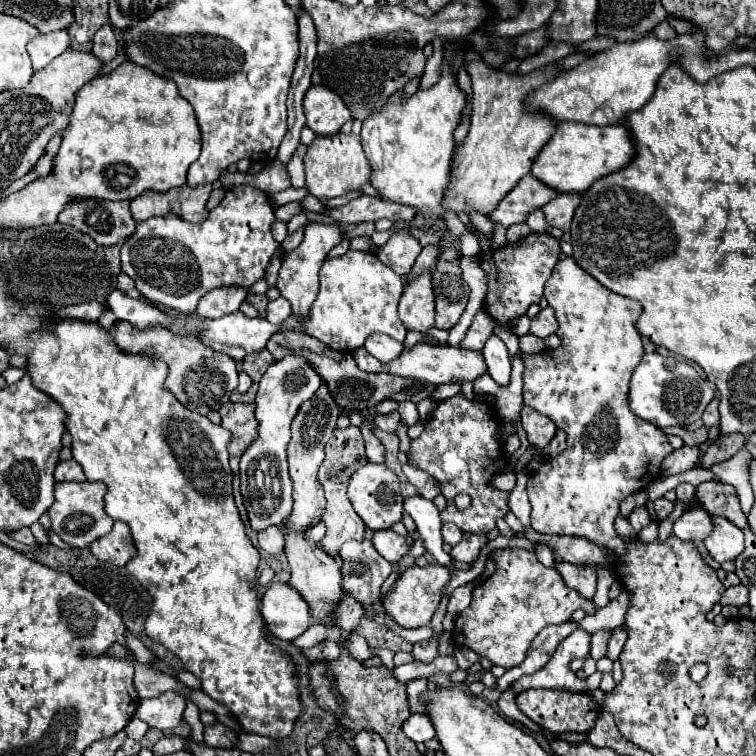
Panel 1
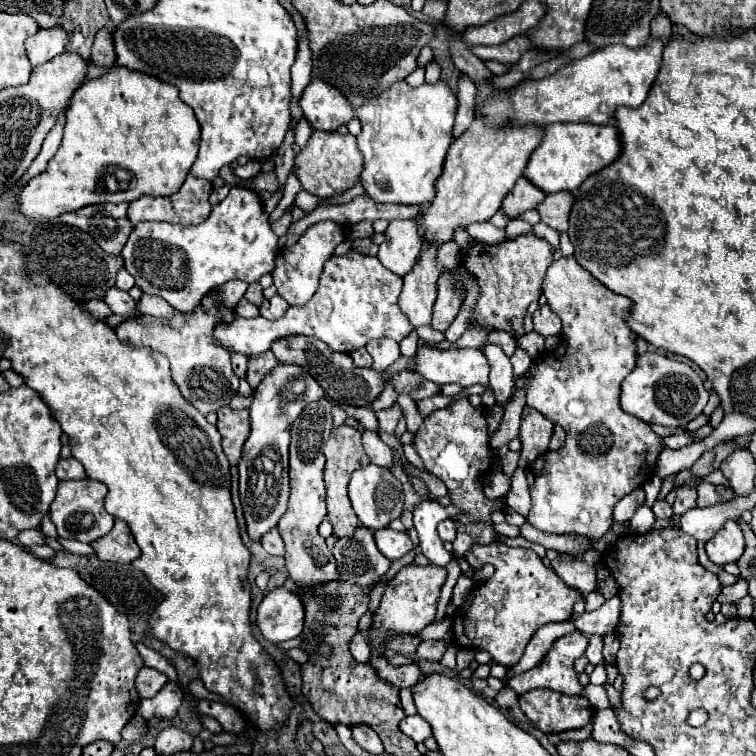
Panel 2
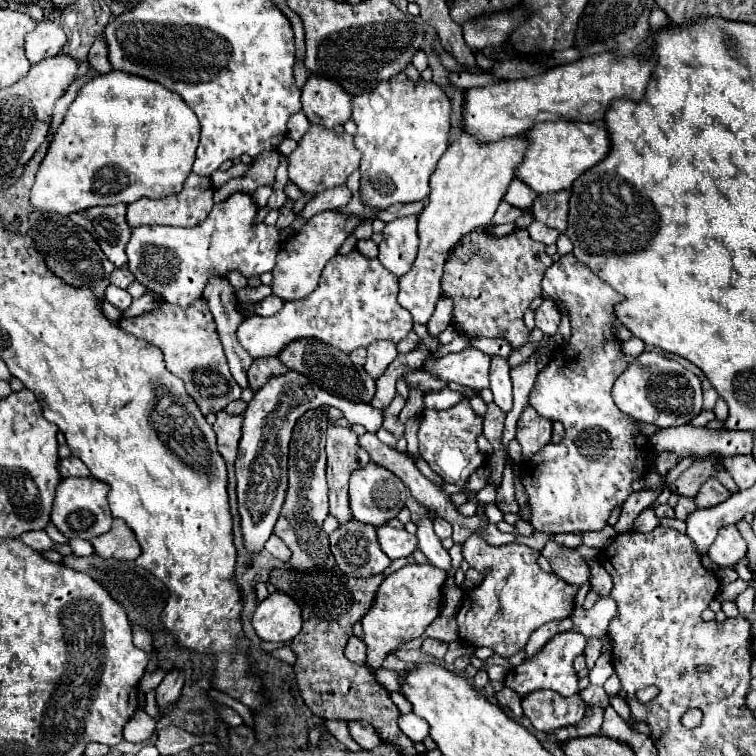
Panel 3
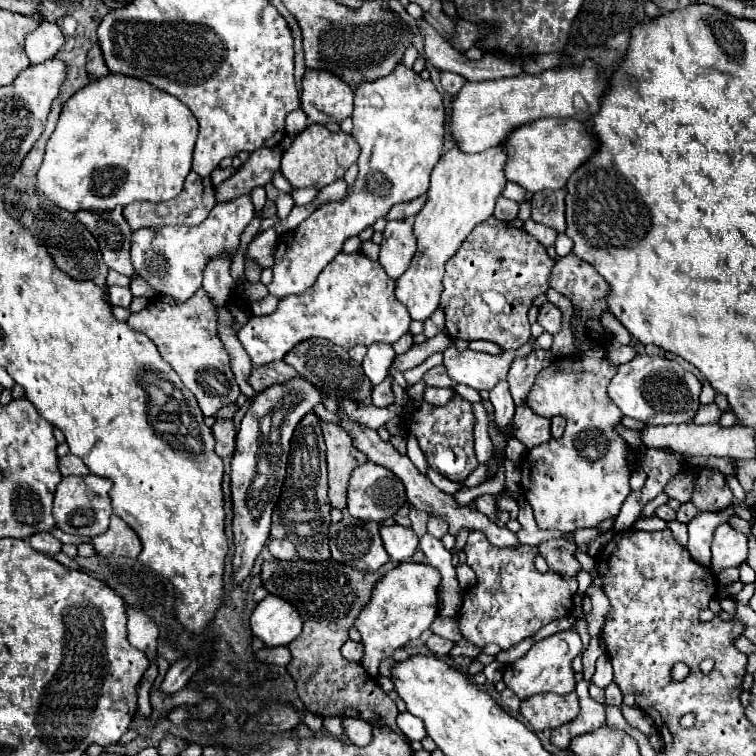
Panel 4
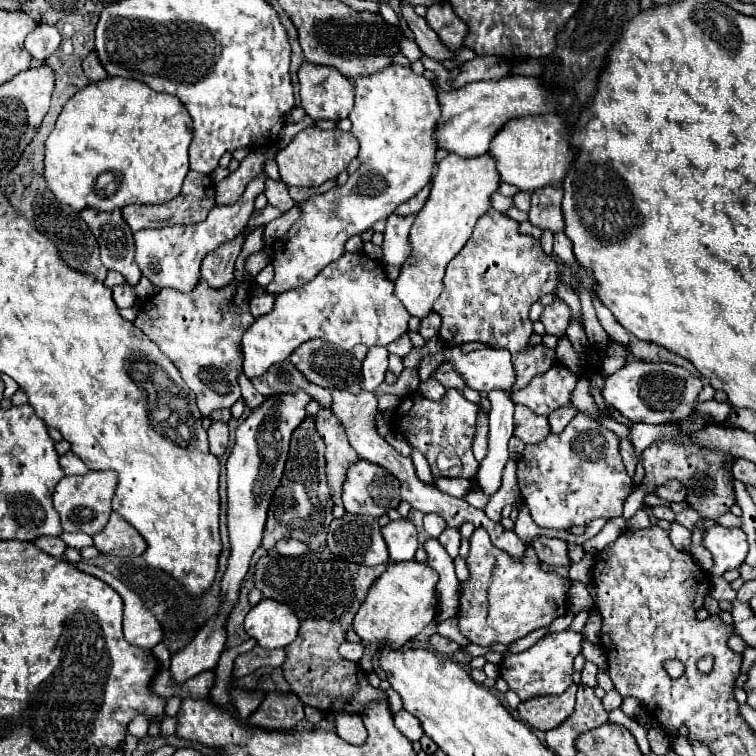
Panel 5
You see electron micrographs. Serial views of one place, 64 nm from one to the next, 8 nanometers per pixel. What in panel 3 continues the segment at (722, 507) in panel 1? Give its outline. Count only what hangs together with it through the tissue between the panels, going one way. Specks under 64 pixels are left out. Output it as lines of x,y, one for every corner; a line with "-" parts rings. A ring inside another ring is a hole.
710,476
702,486
700,486
700,492
698,496
694,498
696,500
696,506
698,508
712,508
712,506
718,506
720,502
724,502
726,498
730,498
730,490
726,490
718,480
716,476

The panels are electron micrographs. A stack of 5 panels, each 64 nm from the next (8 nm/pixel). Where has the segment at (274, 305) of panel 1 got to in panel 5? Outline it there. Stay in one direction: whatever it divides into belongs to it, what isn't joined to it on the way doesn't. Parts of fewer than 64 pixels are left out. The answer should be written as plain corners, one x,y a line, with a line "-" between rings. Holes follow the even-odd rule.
268,292
256,294
250,298
250,312
254,318
268,314
272,310
272,306
274,306
274,296
270,296

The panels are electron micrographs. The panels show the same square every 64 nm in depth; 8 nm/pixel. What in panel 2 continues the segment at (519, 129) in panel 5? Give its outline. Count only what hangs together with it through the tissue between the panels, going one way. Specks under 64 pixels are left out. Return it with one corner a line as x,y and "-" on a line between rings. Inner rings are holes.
556,122
544,126
544,138
534,148
524,176
538,184
538,188
546,194
562,192
562,190
576,190
590,174
598,172
600,168
614,162
620,154
620,138
614,126
596,126
586,122

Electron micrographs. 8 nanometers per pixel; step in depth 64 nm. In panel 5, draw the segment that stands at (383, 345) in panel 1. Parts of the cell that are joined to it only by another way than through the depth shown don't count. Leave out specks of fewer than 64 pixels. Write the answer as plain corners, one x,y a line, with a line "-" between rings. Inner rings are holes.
372,346
362,362
362,390
374,392
388,368
388,350
382,346

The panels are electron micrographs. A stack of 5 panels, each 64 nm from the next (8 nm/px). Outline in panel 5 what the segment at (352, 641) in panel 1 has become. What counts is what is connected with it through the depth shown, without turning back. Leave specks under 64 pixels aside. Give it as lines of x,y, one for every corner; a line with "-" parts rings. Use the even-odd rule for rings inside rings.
344,642
340,646
340,654
346,658
346,660
352,660
352,662
360,662
362,654
364,654
364,644
352,644
352,642

